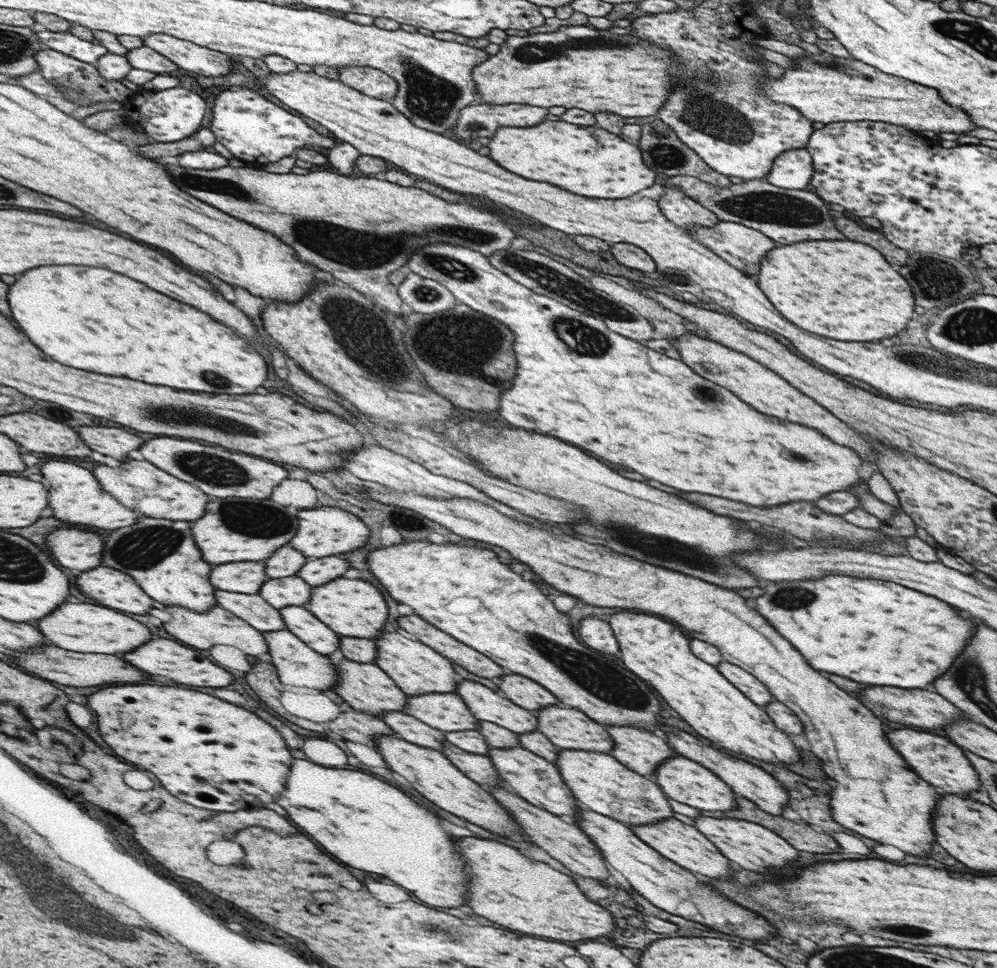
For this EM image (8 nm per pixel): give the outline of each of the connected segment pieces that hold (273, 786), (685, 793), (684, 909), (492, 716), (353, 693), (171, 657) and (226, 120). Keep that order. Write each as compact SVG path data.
M110 686L110 688L104 688L104 690L100 690L100 692L96 692L96 694L92 694L92 696L88 696L88 706L98 714L98 730L100 730L100 736L104 738L104 742L114 750L114 754L116 756L122 756L124 760L128 760L128 762L132 762L132 764L138 764L138 766L142 766L144 770L148 770L148 772L152 772L152 774L156 774L158 778L160 778L160 782L164 782L164 788L166 790L170 790L176 798L180 798L180 800L184 800L184 802L190 802L192 804L192 782L190 782L190 786L188 786L188 790L186 792L182 792L182 774L188 774L186 770L192 766L194 770L196 770L196 774L194 776L198 776L198 774L212 774L212 778L214 776L218 776L216 772L212 772L212 764L232 764L232 772L224 772L224 774L246 774L246 782L250 782L250 786L260 786L260 790L264 790L266 794L270 794L270 796L276 796L276 794L280 794L285 789L284 786L287 786L286 776L290 776L291 774L291 766L292 766L292 756L290 756L290 750L286 748L286 742L284 742L284 738L274 730L274 726L270 726L268 722L264 722L262 718L258 718L256 714L252 714L252 712L248 712L247 709L244 709L240 705L228 704L228 702L224 700L220 700L220 698L214 698L214 696L208 696L208 694L202 694L202 692L196 692L196 690L186 690L186 688L176 688L176 686Z
M682 756L668 758L668 762L664 762L664 766L660 766L656 770L654 778L656 778L656 784L664 790L664 794L668 798L688 804L692 808L698 808L698 810L712 810L714 808L714 810L722 810L722 812L736 808L732 790L716 774L712 774L710 770L706 770L704 766L700 766L688 758L682 758Z
M582 808L580 814L577 814L578 822L575 824L584 830L584 834L592 836L591 841L602 853L603 858L606 858L606 862L612 868L616 868L618 872L622 872L626 880L630 880L632 888L638 894L642 894L646 900L650 900L654 906L658 906L674 916L682 916L682 918L706 924L718 932L734 934L734 936L742 936L742 938L770 938L776 932L758 914L732 904L728 898L718 896L714 890L708 888L707 884L696 880L694 874L690 874L688 870L682 870L674 862L666 860L656 850L652 850L650 846L640 842L640 838L636 838L636 834L630 828L626 828L624 824L620 824L606 815Z
M458 680L456 690L472 714L480 720L500 724L518 735L537 730L536 713L508 700L501 693L472 680Z
M343 657L335 664L335 670L339 670L339 684L334 686L334 692L341 696L352 708L366 714L376 715L388 712L388 710L402 710L406 704L406 694L374 664L360 664L352 662L352 659Z
M158 638L148 642L148 646L140 646L140 650L132 650L132 654L124 654L122 658L128 658L128 662L132 662L132 666L140 666L140 670L152 674L152 676L162 676L162 678L170 678L178 684L186 684L186 686L210 686L210 688L222 688L232 684L232 674L222 670L220 666L212 664L206 656L202 656L198 650L186 648L174 640L166 640L166 638Z
M240 86L240 88L228 88L228 92L222 92L214 98L214 104L212 110L210 110L210 119L208 122L208 128L214 133L216 140L226 146L234 158L239 159L243 164L250 162L260 162L260 164L268 164L270 162L278 162L281 158L286 158L296 152L298 148L315 148L320 146L322 149L328 148L332 150L334 147L340 144L340 140L332 140L332 136L318 134L316 130L313 130L306 124L305 120L302 120L302 116L294 116L294 112L286 112L282 110L280 106L268 102L266 97L260 96L260 94L248 87Z

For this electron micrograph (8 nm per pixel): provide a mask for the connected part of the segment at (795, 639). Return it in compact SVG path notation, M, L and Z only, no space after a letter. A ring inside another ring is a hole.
M824 576L820 580L804 580L804 582L770 582L768 586L762 588L764 596L760 596L751 605L772 625L796 650L806 658L806 662L814 670L830 672L830 674L842 674L844 678L852 678L854 682L862 684L872 684L872 686L898 686L898 688L926 688L936 680L936 676L944 674L956 656L964 650L968 640L974 636L974 622L970 618L962 618L952 606L946 602L932 598L928 594L920 594L918 590L908 590L904 586L894 584L894 582L882 582L882 580L862 580L862 578L848 578L848 576Z

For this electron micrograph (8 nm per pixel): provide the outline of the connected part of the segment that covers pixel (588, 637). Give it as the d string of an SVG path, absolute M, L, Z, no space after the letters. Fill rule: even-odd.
M598 618L580 620L578 636L584 644L588 644L588 647L594 648L598 652L606 652L606 654L618 652L618 642L614 638L614 632L608 626L608 622L604 622L604 620L598 620Z

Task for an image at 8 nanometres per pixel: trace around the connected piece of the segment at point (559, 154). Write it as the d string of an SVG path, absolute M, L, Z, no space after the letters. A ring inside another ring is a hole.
M562 120L542 122L532 128L506 128L504 126L496 130L488 148L490 148L490 158L494 162L498 162L502 168L522 178L550 182L554 186L560 186L564 190L570 190L580 196L590 196L590 198L628 198L644 188L650 188L656 180L656 172L646 166L638 146L628 144L620 136L610 134L602 128L594 128L594 126L576 126Z

